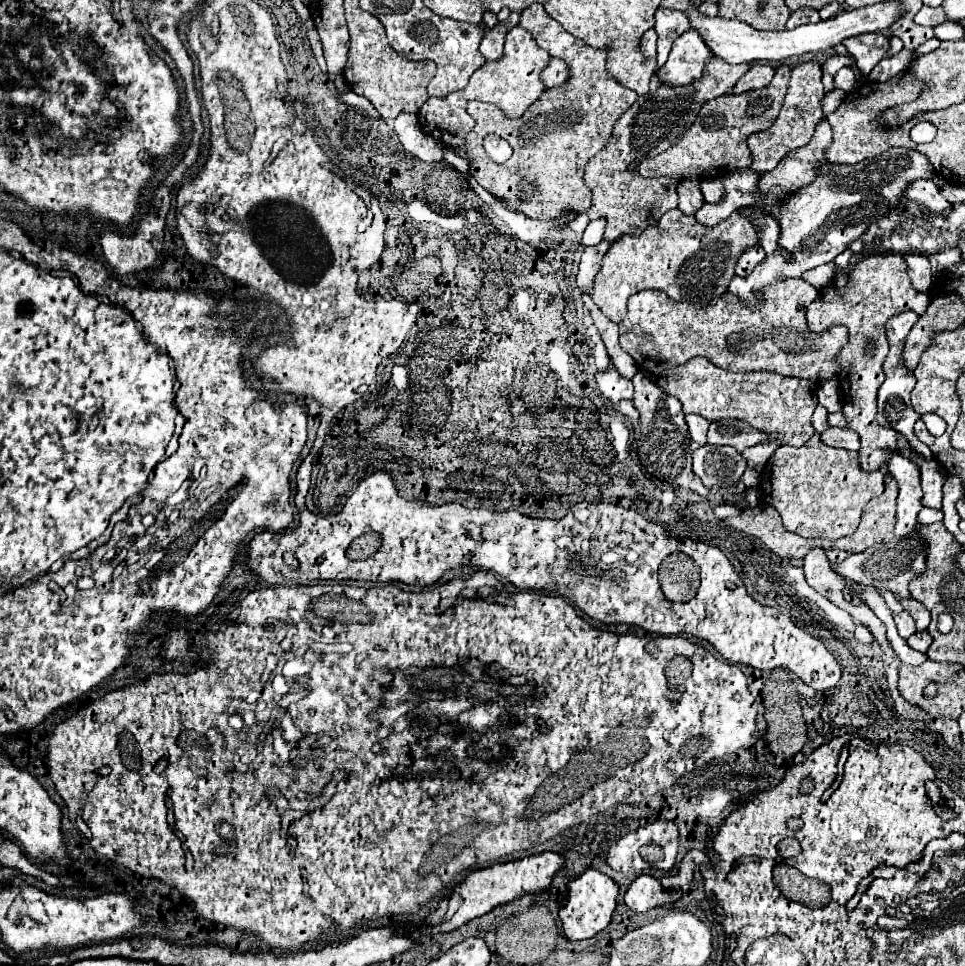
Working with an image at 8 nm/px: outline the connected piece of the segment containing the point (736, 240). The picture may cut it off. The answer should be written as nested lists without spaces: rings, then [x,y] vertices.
[[[670,210],[658,220],[658,224],[646,228],[640,236],[622,236],[618,242],[614,242],[614,246],[606,252],[602,268],[594,280],[592,300],[612,322],[622,322],[626,316],[628,298],[648,288],[664,290],[676,302],[694,302],[694,304],[710,302],[714,296],[726,292],[728,282],[734,278],[736,260],[748,246],[758,246],[756,228],[740,212],[734,212],[728,220],[710,228],[698,224],[694,216],[686,216],[680,210]]]

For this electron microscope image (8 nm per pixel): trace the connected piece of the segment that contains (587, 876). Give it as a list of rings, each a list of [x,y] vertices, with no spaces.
[[[586,870],[582,876],[568,882],[568,900],[558,910],[558,918],[562,920],[562,934],[568,940],[586,940],[594,934],[602,932],[610,924],[610,916],[616,908],[618,886],[606,874],[598,870]]]

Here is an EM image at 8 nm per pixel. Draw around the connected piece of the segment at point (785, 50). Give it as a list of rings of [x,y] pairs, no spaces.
[[[690,2],[692,6],[684,12],[690,20],[690,26],[702,36],[702,40],[706,42],[706,46],[710,48],[710,52],[730,64],[742,64],[742,62],[784,62],[792,56],[800,56],[800,54],[808,54],[808,52],[822,52],[826,48],[832,48],[836,44],[840,44],[844,38],[850,36],[858,36],[858,34],[866,34],[866,32],[882,32],[888,30],[896,20],[900,20],[906,10],[900,6],[900,2],[882,2],[882,4],[872,4],[866,8],[856,8],[856,10],[846,10],[830,20],[822,20],[818,24],[806,24],[806,26],[798,26],[794,30],[782,30],[782,32],[762,32],[756,30],[752,26],[748,26],[746,22],[740,20],[726,20],[722,16],[710,18],[706,14],[700,14],[698,4]]]

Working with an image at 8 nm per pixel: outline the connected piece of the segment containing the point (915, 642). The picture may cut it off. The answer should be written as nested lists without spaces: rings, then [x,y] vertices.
[[[914,632],[912,634],[912,648],[914,650],[925,653],[930,644],[932,644],[932,636],[928,632]]]

